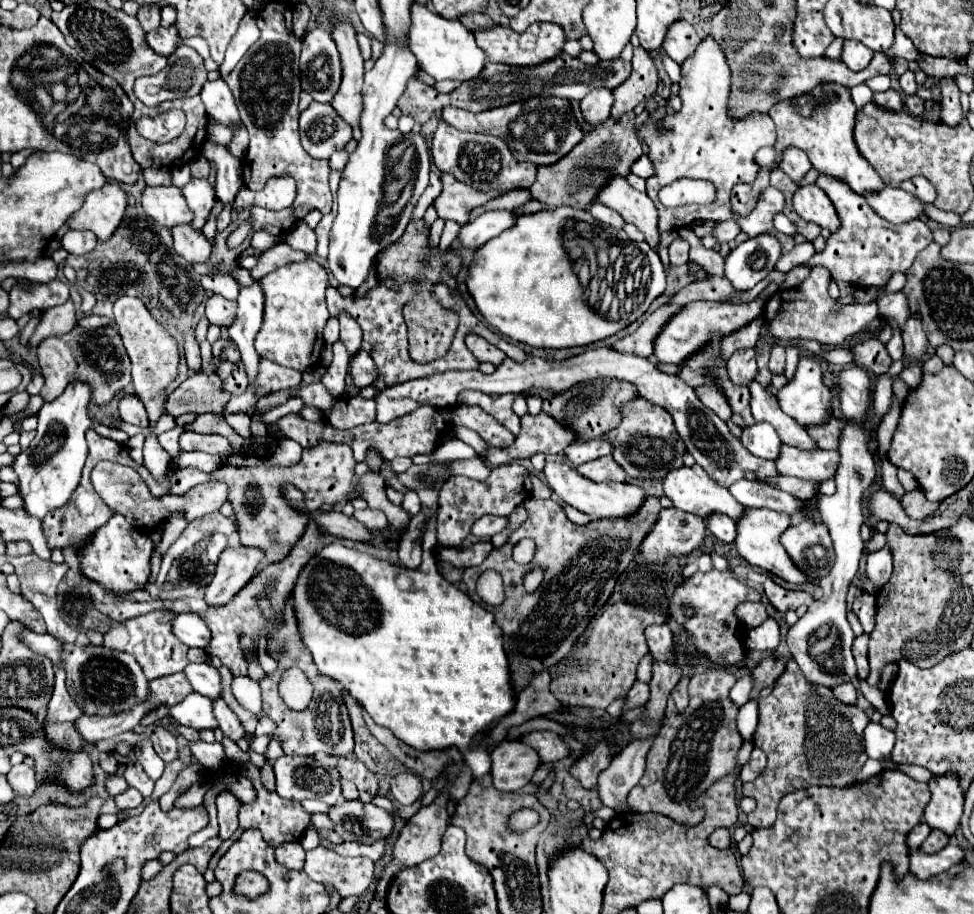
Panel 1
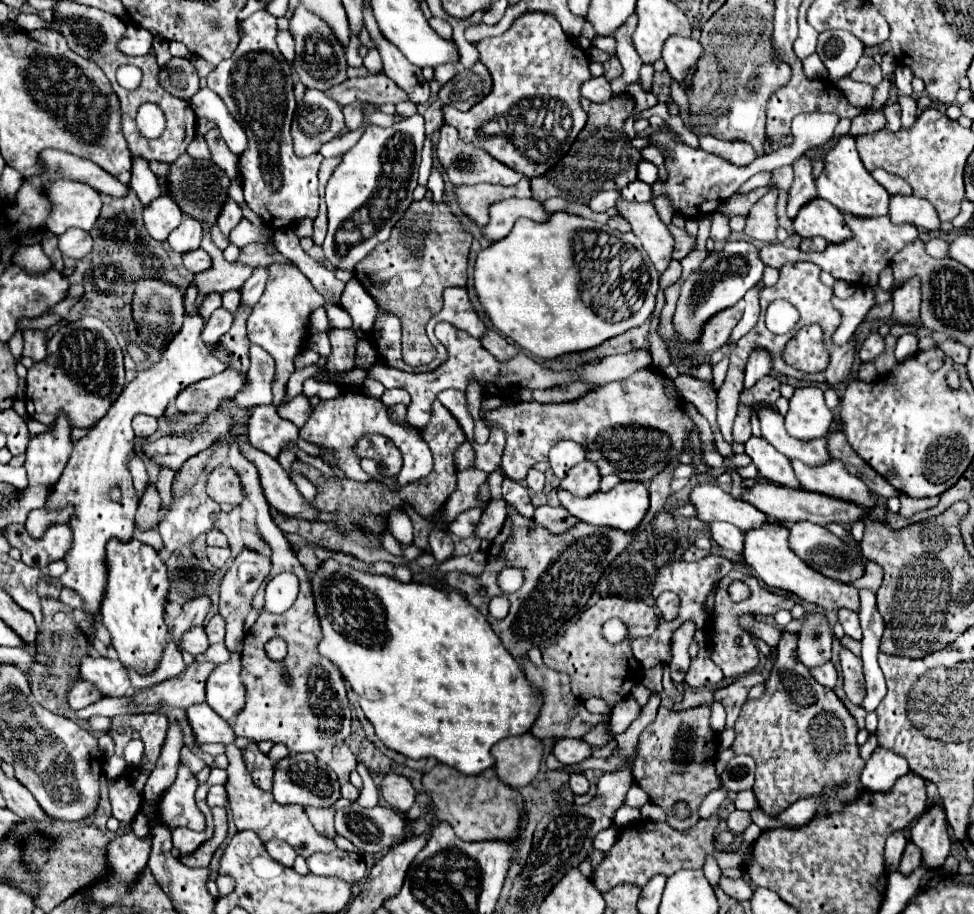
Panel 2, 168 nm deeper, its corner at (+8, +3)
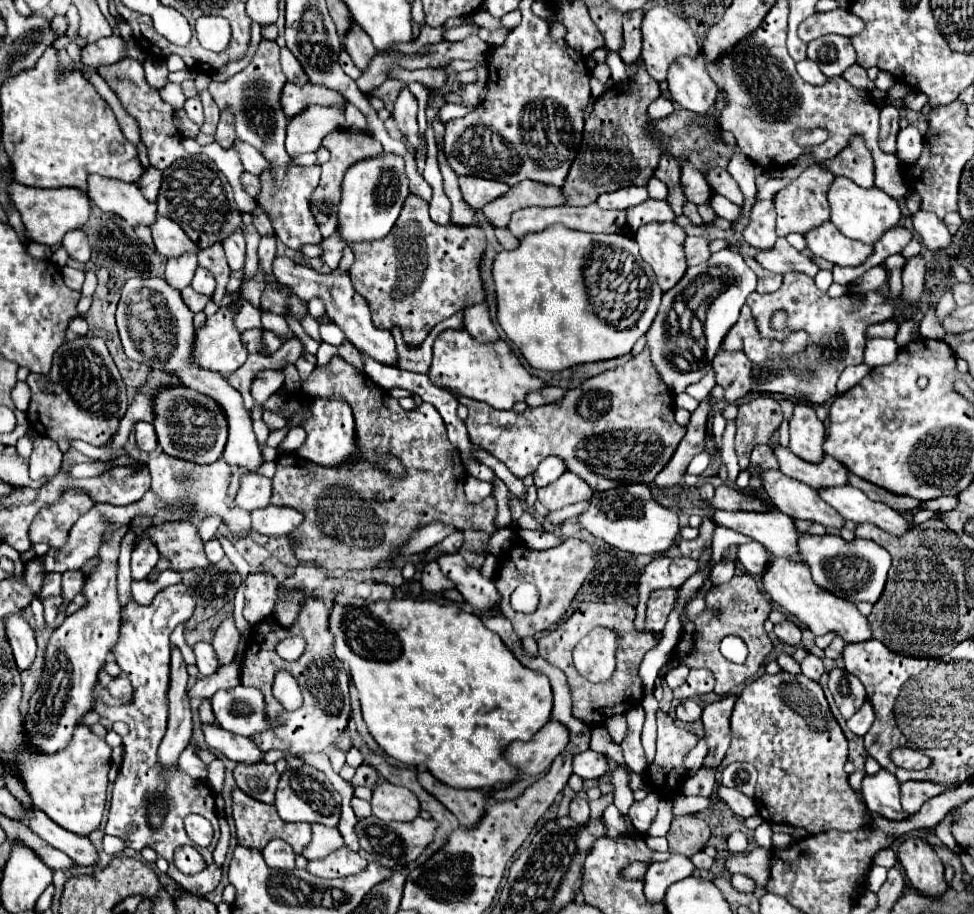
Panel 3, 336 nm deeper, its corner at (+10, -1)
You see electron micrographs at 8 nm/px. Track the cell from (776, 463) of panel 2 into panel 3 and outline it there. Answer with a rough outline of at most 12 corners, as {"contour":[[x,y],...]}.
{"contour":[[762,470],[764,492],[792,518],[840,528],[844,518],[814,488]]}

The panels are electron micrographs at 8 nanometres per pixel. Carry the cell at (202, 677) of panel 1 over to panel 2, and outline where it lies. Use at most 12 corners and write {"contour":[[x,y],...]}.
{"contour":[[240,652],[210,674],[206,702],[226,720],[244,708]]}

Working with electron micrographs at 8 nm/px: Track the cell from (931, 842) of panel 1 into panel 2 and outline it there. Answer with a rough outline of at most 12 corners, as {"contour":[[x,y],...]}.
{"contour":[[908,842],[898,872],[904,876],[920,866],[920,850]]}

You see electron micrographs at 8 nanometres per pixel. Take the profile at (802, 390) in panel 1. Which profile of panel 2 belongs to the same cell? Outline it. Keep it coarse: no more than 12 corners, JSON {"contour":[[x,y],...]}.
{"contour":[[818,386],[790,398],[786,430],[796,440],[828,434],[832,412]]}

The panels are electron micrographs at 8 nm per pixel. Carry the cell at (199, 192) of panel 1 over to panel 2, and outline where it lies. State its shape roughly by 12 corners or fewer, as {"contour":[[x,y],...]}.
{"contour":[[184,216],[170,234],[168,244],[184,254],[200,248],[200,222]]}

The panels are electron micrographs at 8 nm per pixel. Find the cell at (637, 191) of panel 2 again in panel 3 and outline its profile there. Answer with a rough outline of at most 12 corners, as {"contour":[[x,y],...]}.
{"contour":[[648,198],[626,208],[630,230],[640,224],[674,220],[666,200]]}

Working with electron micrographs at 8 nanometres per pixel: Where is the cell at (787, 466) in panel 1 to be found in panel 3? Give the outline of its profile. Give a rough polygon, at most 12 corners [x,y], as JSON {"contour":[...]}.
{"contour":[[850,484],[818,496],[842,518],[872,522],[890,534],[912,528],[900,512]]}

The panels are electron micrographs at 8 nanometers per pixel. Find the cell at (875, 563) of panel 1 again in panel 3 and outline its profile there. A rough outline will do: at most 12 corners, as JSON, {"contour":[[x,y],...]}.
{"contour":[[866,700],[848,720],[848,728],[864,736],[874,722],[872,702]]}

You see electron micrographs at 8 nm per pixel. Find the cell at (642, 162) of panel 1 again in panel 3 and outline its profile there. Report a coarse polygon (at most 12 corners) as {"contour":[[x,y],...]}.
{"contour":[[656,176],[648,180],[650,198],[664,200],[668,188]]}

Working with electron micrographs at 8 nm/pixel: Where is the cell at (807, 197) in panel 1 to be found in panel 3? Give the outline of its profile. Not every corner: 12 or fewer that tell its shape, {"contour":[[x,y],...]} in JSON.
{"contour":[[830,220],[806,232],[806,248],[840,266],[872,252]]}

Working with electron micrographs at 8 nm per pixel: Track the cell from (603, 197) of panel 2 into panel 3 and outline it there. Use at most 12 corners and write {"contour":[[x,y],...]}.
{"contour":[[620,188],[598,196],[604,210],[624,210],[648,198],[646,188]]}

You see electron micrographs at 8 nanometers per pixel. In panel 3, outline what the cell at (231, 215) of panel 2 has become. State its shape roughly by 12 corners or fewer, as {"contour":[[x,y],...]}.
{"contour":[[236,228],[222,240],[232,270],[244,268],[244,232]]}

